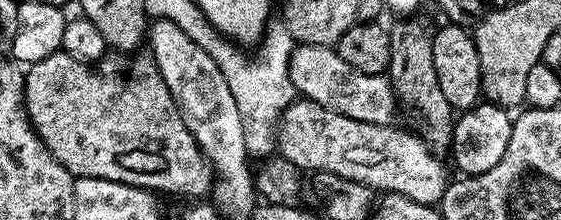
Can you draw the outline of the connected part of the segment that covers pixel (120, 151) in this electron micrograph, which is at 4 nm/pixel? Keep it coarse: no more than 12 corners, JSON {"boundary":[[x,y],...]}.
{"boundary":[[154,57],[26,70],[74,178],[203,199],[215,170]]}

